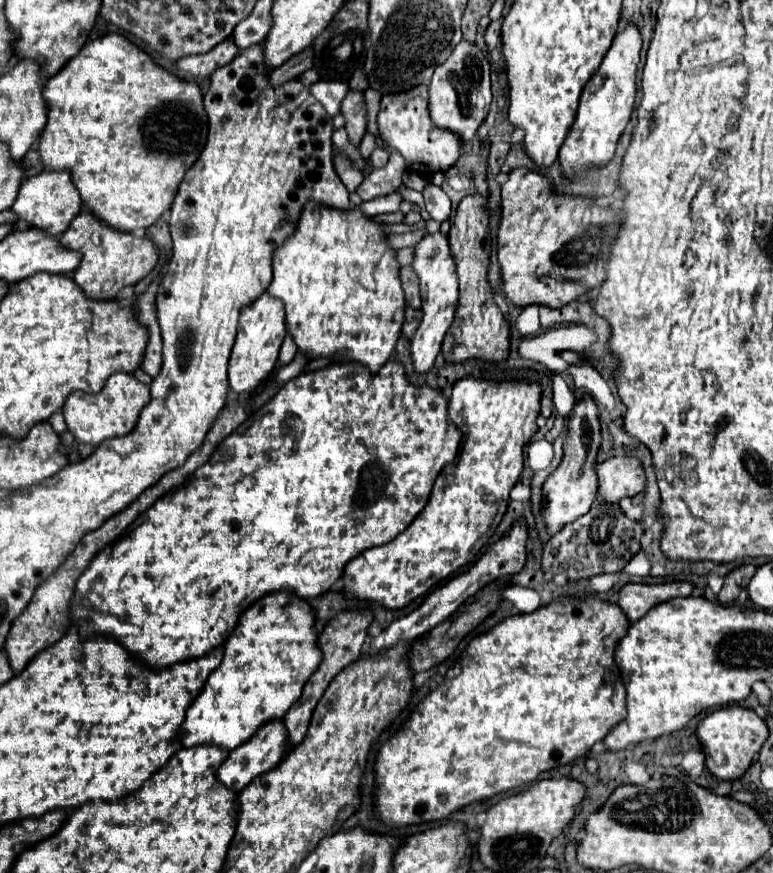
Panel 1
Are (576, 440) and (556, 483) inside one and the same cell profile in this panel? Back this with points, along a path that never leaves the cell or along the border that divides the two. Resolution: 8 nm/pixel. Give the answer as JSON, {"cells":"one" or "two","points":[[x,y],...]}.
{"cells":"one","points":[[577,465]]}

